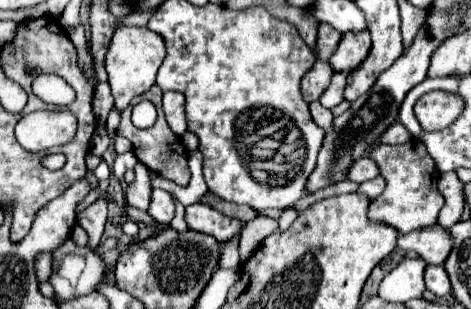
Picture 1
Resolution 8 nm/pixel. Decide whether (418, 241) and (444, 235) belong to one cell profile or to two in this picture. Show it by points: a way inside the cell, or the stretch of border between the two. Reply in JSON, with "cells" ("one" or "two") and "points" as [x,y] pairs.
{"cells":"one","points":[[431,238]]}

